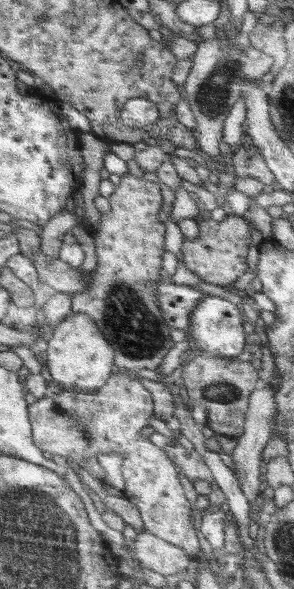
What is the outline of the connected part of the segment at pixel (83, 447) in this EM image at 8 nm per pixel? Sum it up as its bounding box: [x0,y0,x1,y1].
[28,368,199,555]

